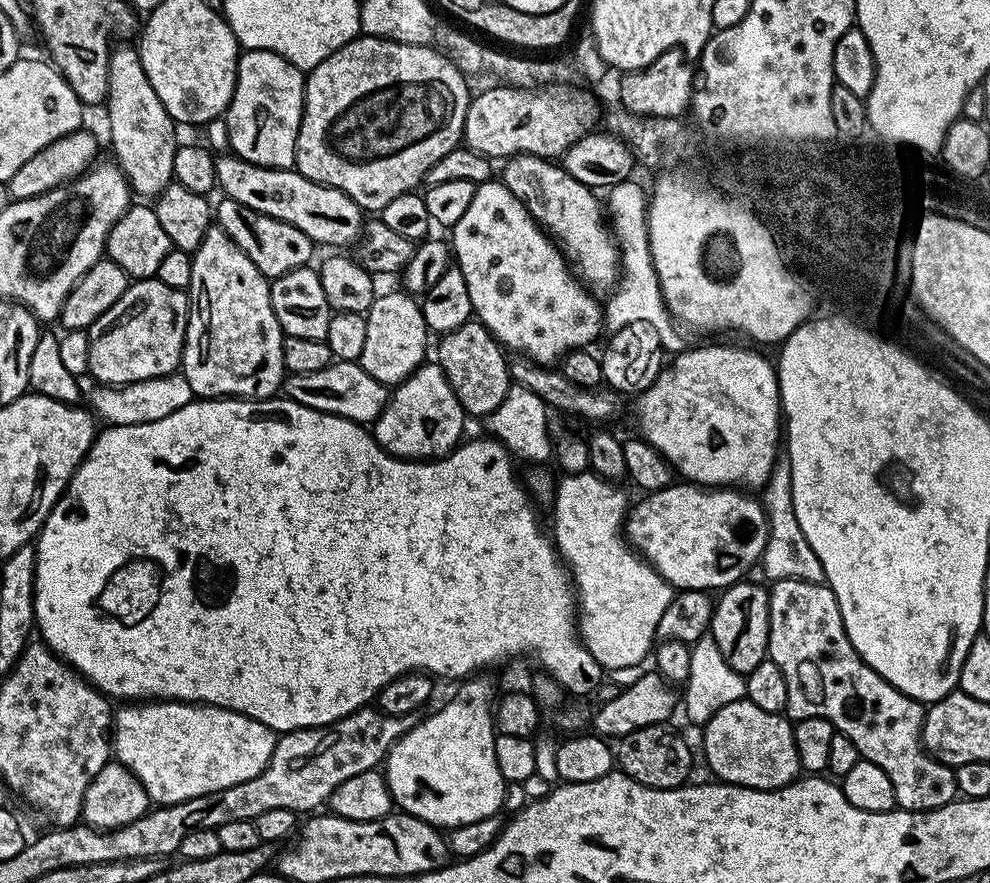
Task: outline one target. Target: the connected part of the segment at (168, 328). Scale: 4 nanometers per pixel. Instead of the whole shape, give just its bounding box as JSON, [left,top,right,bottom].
[87,279,188,386]

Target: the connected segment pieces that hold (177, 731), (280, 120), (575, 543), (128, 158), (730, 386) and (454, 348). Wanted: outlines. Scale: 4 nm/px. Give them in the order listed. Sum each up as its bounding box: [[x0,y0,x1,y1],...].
[[114,702,277,806],[226,50,305,168],[550,470,674,670],[108,44,178,198],[635,344,782,490],[434,318,510,418]]

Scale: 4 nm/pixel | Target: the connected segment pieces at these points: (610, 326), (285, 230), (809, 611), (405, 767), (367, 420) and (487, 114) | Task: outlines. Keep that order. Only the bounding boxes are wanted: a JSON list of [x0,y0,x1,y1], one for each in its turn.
[[602,178,664,333],[214,198,314,281],[767,580,958,812],[382,674,506,830],[282,360,389,426],[463,83,602,158]]

